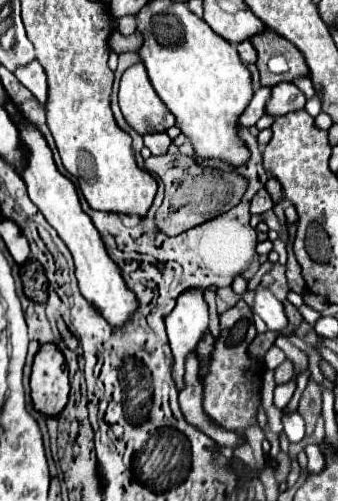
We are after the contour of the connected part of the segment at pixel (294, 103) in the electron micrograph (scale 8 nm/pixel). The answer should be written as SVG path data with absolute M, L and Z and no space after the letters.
M281 82L281 84L273 86L273 96L267 104L267 114L283 116L293 110L305 108L305 102L307 102L307 98L301 94L301 90L297 90L297 86L293 86L289 82Z

